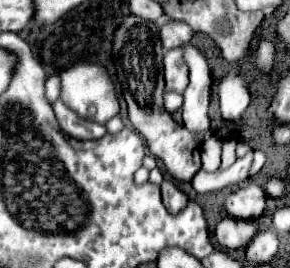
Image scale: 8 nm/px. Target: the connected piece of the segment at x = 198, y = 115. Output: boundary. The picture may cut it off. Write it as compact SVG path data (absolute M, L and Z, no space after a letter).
M191 44L185 46L185 60L189 66L189 86L183 92L183 124L193 132L203 132L211 128L211 120L207 114L211 72L201 52Z

